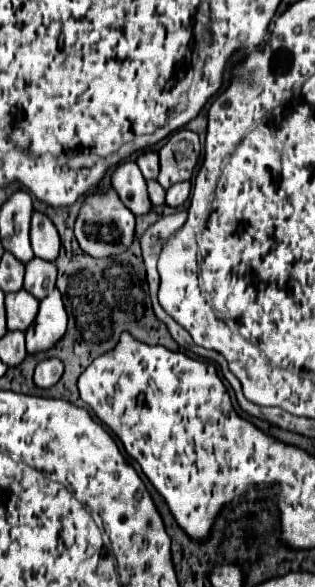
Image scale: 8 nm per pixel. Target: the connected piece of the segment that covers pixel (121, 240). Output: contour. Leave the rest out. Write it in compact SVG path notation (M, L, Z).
M94 192L94 194L88 194L82 204L82 210L74 226L74 234L80 248L92 258L112 258L112 256L124 254L132 246L134 228L136 228L134 214L120 202L120 198L114 192L108 192L108 194Z

